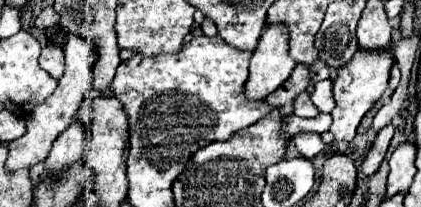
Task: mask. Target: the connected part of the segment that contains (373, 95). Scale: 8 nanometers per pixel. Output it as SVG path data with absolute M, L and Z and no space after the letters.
M389 46L389 50L381 50L381 54L369 54L369 50L359 48L355 52L355 56L337 70L337 76L333 82L337 108L331 112L333 124L329 128L337 140L353 140L361 118L383 96L387 82L389 82L389 70L391 70L393 62L395 62L395 58L393 58L391 46Z

